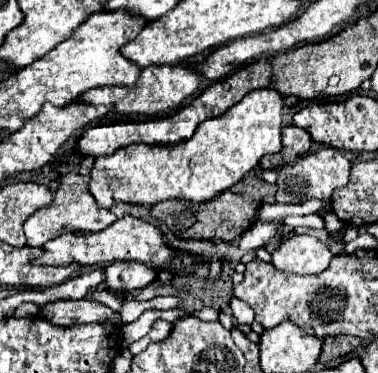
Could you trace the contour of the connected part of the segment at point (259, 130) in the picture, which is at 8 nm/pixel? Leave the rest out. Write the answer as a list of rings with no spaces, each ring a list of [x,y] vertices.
[[[272,89],[250,91],[224,115],[206,119],[194,135],[176,145],[128,145],[114,155],[96,157],[92,167],[90,193],[104,209],[118,205],[156,205],[168,199],[206,203],[220,191],[236,185],[260,159],[280,151],[282,97]]]

